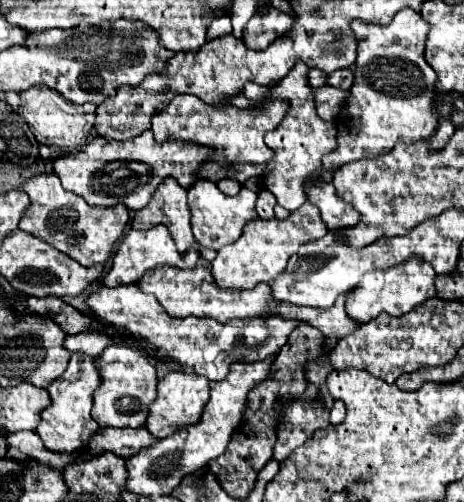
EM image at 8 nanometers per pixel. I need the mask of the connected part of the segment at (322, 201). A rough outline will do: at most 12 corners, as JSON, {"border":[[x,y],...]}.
{"border":[[332,184],[306,188],[328,230],[356,226],[360,214],[334,194]]}

